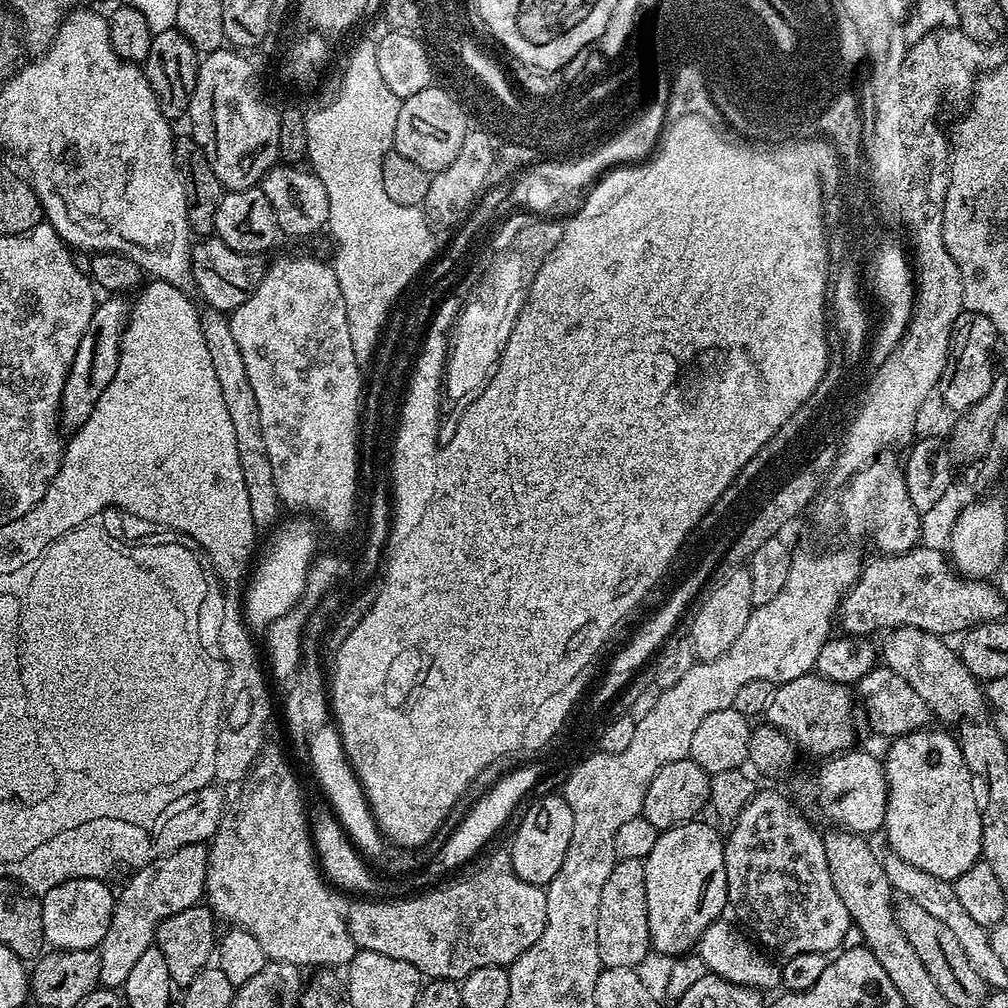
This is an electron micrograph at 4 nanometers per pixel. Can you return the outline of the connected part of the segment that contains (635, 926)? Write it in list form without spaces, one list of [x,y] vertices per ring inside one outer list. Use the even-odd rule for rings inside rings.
[[[617,860],[598,901],[598,954],[604,968],[636,968],[650,953],[646,874],[642,860]]]

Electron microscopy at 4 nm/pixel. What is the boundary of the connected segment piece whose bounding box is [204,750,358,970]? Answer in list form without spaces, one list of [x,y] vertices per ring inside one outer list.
[[[261,751],[248,775],[239,781],[235,789],[236,797],[227,801],[224,811],[220,813],[216,832],[207,845],[206,904],[221,921],[229,920],[229,925],[254,934],[269,961],[293,966],[320,964],[316,966],[336,970],[339,964],[340,967],[347,966],[358,949],[354,938],[350,938],[345,913],[336,905],[337,893],[324,879],[316,850],[312,847],[306,795],[300,789],[300,780],[295,770],[284,761],[282,753],[268,751]]]

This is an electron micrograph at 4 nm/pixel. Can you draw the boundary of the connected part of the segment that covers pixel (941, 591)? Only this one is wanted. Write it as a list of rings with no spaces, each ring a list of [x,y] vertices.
[[[917,546],[911,552],[877,557],[863,565],[856,585],[840,606],[838,624],[847,635],[867,637],[879,628],[917,628],[944,638],[947,632],[963,634],[978,624],[1005,619],[1004,600],[992,582],[965,578],[950,570],[949,557],[943,551]]]

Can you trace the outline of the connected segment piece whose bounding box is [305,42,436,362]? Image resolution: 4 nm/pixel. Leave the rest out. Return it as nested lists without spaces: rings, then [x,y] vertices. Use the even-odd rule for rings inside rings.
[[[364,42],[359,44],[344,68],[340,93],[325,108],[307,113],[305,130],[308,139],[307,163],[322,182],[322,186],[326,186],[326,228],[327,231],[332,231],[332,236],[336,239],[334,267],[338,286],[342,286],[342,298],[346,302],[350,342],[354,345],[356,359],[368,362],[377,355],[381,347],[380,331],[389,323],[389,316],[398,304],[396,299],[407,290],[408,283],[431,262],[432,255],[436,252],[436,240],[432,237],[433,229],[423,207],[411,208],[394,202],[394,198],[386,194],[386,186],[382,186],[382,162],[393,151],[396,142],[394,130],[398,126],[401,97],[396,96],[394,90],[390,90],[390,86],[386,86],[386,82],[382,80],[375,47]]]

